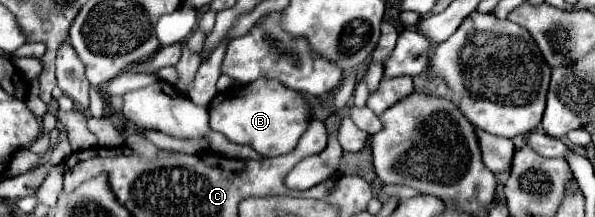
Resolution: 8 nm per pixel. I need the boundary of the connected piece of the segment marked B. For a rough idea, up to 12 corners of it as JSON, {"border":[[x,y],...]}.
{"border":[[274,80],[230,86],[210,128],[262,156],[294,150],[310,122]]}

